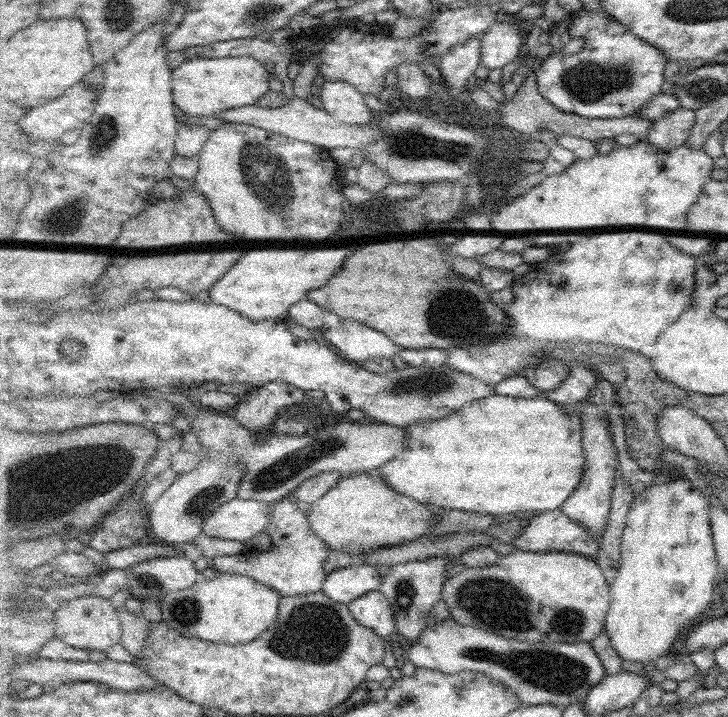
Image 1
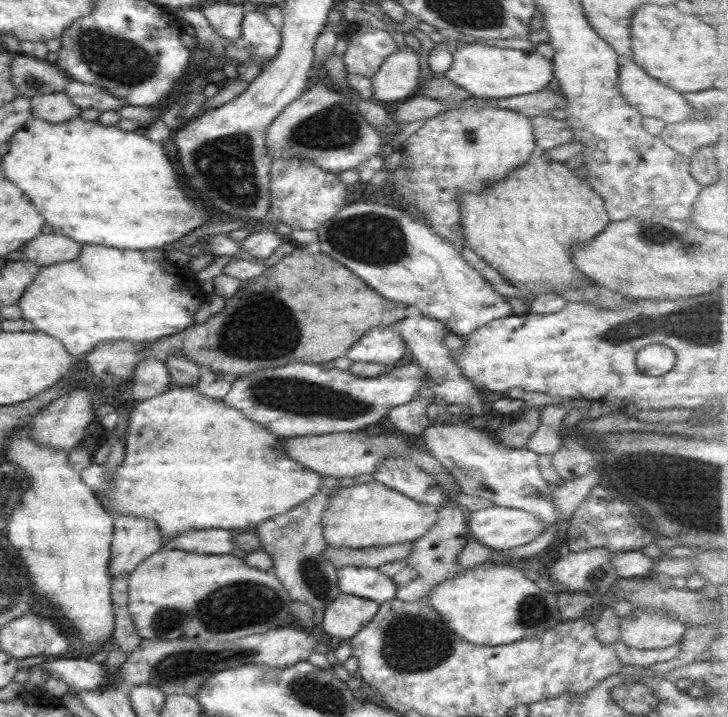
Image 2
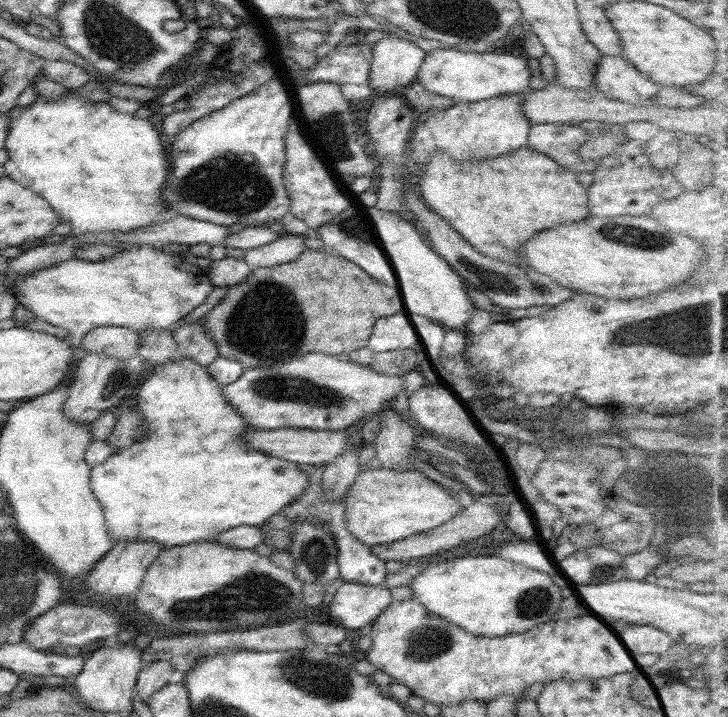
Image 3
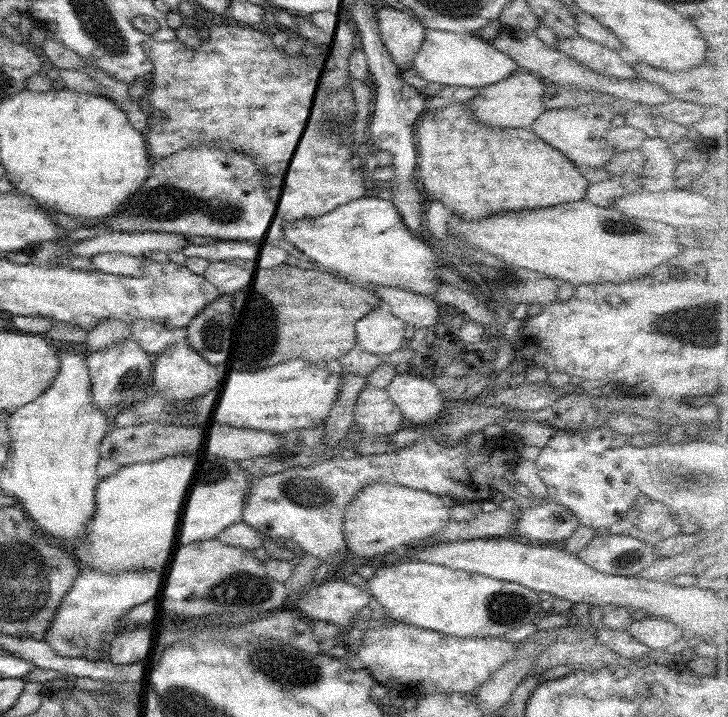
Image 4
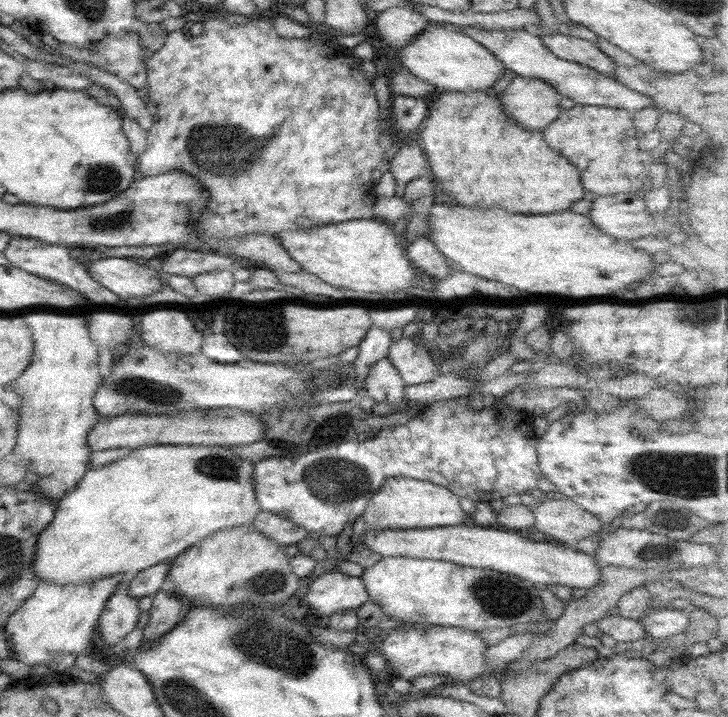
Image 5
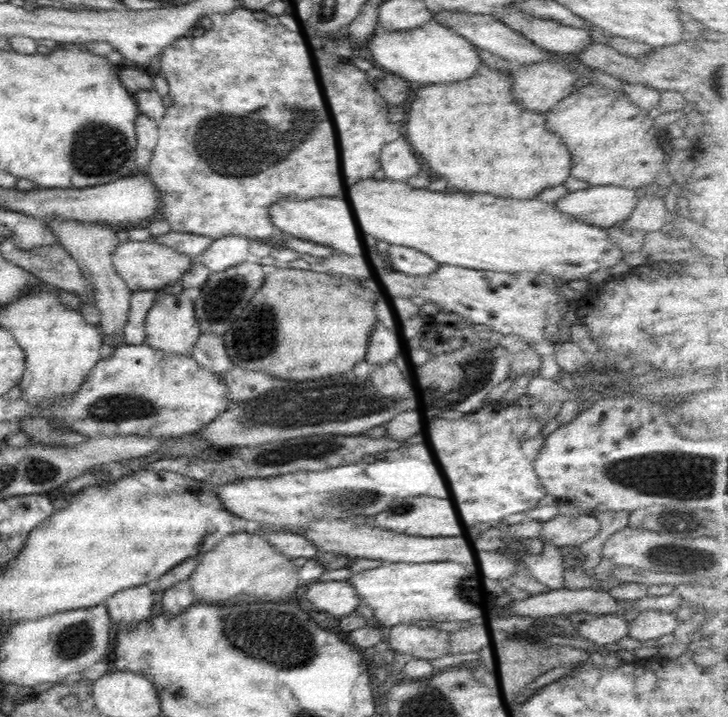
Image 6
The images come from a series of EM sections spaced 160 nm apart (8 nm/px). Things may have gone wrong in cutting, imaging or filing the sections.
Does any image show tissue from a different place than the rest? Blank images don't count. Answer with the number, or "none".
none

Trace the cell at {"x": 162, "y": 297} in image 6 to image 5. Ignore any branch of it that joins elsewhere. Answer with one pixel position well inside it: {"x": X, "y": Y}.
{"x": 166, "y": 329}

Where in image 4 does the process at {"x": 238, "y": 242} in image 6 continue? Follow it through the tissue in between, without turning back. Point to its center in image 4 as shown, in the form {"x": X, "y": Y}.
{"x": 227, "y": 278}

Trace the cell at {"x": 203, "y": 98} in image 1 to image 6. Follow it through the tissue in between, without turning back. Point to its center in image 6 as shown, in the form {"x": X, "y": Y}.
{"x": 429, "y": 54}

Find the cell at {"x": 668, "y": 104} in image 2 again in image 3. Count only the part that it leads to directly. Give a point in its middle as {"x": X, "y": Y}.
{"x": 614, "y": 78}

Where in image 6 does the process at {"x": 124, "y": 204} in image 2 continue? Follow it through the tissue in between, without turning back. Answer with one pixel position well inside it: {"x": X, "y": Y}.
{"x": 64, "y": 119}

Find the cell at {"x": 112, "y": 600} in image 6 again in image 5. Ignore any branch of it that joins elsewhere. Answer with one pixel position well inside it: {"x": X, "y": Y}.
{"x": 120, "y": 616}

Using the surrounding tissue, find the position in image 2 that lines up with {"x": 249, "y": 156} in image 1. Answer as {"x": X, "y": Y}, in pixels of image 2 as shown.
{"x": 478, "y": 141}

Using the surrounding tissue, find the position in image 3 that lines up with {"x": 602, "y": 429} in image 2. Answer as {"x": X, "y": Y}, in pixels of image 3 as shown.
{"x": 589, "y": 437}

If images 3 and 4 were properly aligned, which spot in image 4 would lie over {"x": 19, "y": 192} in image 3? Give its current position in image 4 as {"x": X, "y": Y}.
{"x": 19, "y": 197}

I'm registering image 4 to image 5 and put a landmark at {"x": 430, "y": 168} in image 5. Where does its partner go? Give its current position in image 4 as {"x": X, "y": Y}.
{"x": 423, "y": 157}

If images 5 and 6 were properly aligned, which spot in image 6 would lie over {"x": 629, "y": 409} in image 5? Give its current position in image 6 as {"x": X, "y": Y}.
{"x": 627, "y": 415}

